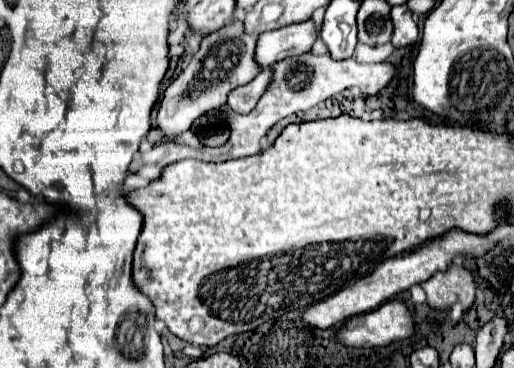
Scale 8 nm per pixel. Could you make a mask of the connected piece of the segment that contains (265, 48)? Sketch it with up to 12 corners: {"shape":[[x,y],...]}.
{"shape":[[313,20],[263,32],[255,60],[261,68],[311,50]]}

